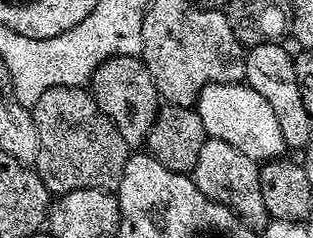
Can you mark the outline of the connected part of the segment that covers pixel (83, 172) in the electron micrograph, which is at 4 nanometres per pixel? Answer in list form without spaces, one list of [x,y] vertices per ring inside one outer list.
[[[49,87],[49,91],[37,99],[31,114],[33,123],[37,123],[41,146],[33,168],[51,194],[62,195],[82,189],[118,190],[129,146],[86,88]]]

